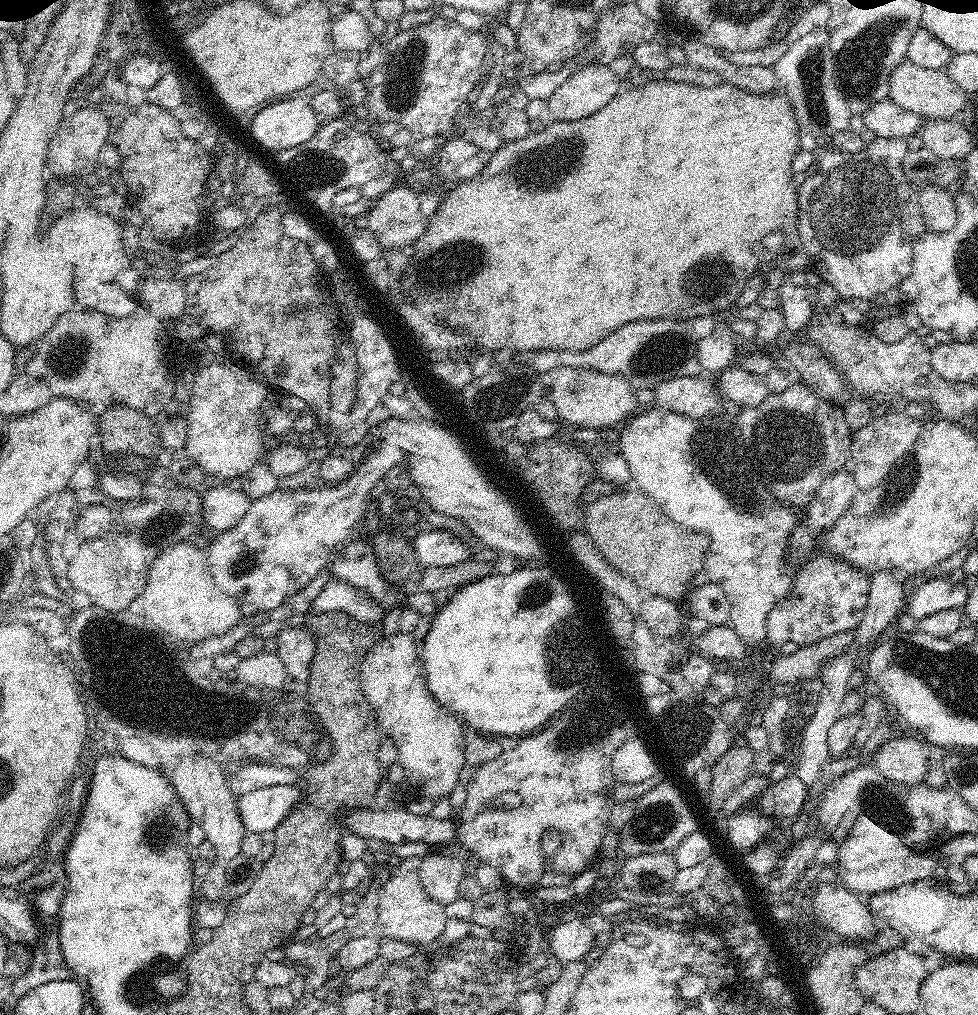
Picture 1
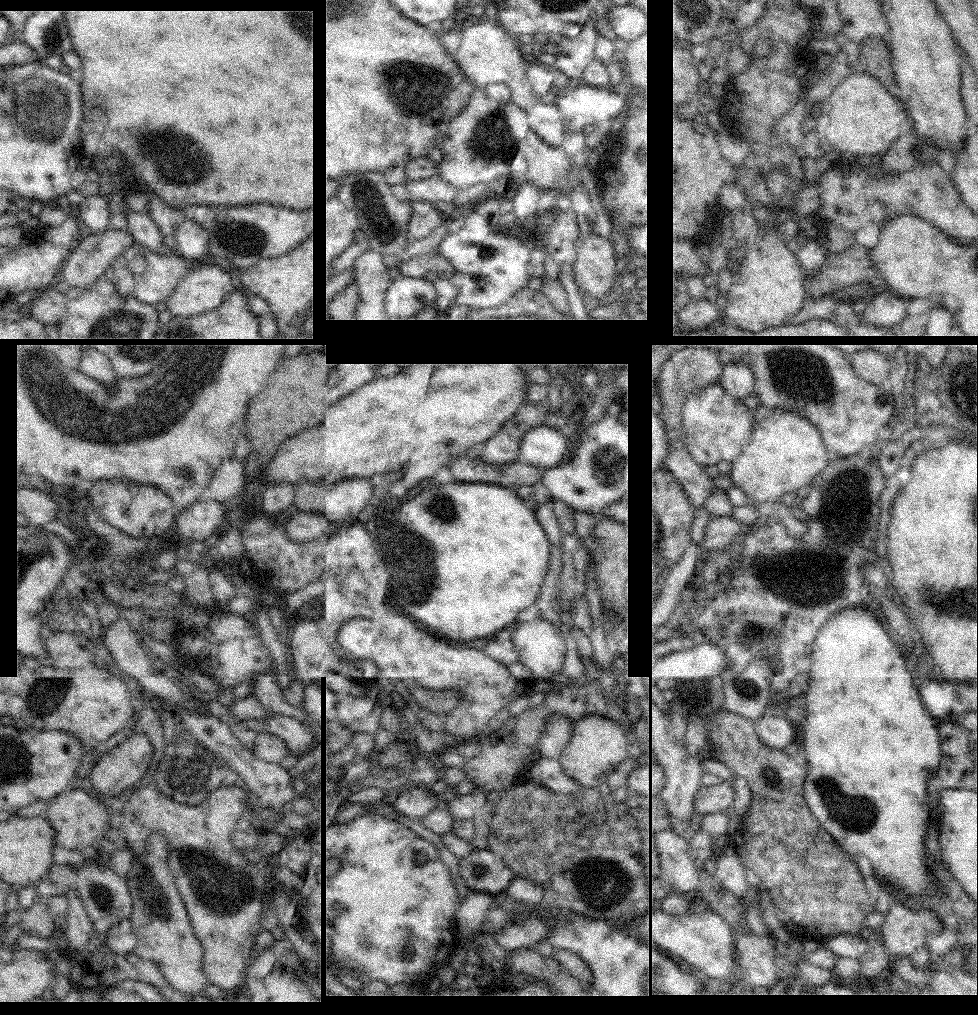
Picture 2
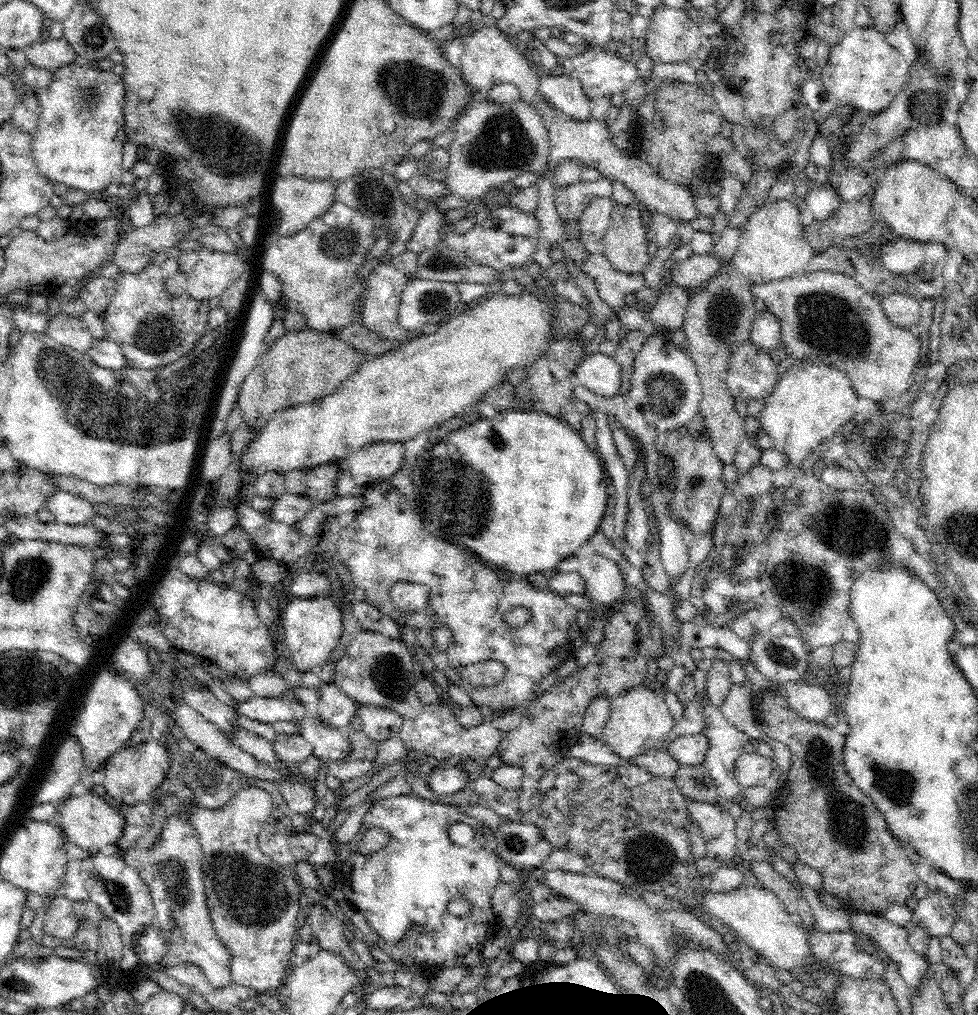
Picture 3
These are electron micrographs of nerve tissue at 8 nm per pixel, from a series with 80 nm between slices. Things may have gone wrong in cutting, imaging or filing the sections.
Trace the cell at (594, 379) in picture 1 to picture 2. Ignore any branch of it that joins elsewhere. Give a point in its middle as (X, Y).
(290, 283)

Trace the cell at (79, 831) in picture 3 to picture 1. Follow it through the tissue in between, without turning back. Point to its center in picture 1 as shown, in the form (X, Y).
(894, 978)

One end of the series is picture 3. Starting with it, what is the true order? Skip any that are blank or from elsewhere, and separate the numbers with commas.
3, 2, 1

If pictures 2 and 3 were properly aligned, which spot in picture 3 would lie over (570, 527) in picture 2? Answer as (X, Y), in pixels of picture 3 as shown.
(626, 454)

